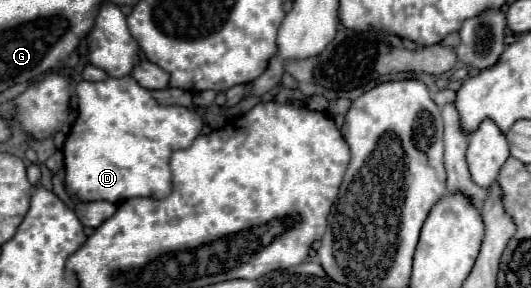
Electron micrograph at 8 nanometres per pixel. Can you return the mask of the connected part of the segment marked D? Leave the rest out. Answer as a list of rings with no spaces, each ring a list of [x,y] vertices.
[[[131,76],[107,78],[103,82],[83,80],[75,86],[75,92],[79,96],[79,116],[63,146],[65,188],[69,196],[79,202],[107,200],[111,204],[119,204],[129,198],[167,198],[171,194],[169,158],[173,150],[185,150],[191,146],[193,138],[197,138],[203,128],[203,118],[199,118],[191,108],[159,106],[151,98],[151,92],[141,88]]]

